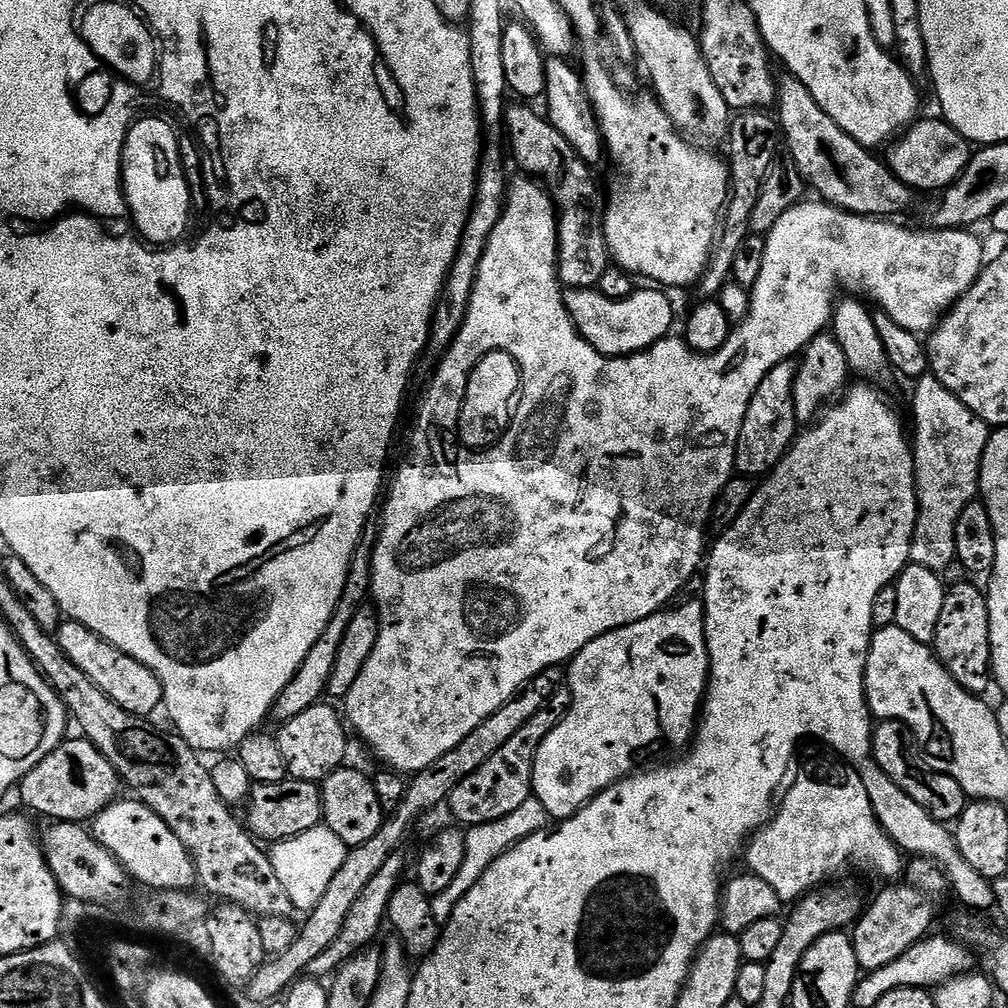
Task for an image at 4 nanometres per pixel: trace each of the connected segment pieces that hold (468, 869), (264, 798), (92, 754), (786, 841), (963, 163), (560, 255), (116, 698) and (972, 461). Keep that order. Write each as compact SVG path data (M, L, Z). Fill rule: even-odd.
M532 797L527 799L522 806L514 810L506 818L490 823L471 825L465 831L466 858L463 859L457 878L454 878L454 881L450 882L449 886L446 886L442 894L438 894L432 899L432 909L439 916L439 919L446 922L450 914L453 913L454 906L461 901L461 898L474 886L475 882L478 882L478 879L485 873L485 870L501 854L512 848L520 840L525 840L530 834L547 827L549 820L548 811L538 802L536 797Z
M291 778L282 782L252 784L246 801L247 808L246 827L260 842L275 842L306 834L306 830L314 830L324 818L320 784Z
M68 738L24 776L18 785L18 793L29 813L49 816L47 819L52 822L65 820L78 824L91 822L98 813L106 810L106 806L116 803L121 795L120 788L122 781L116 767L92 743L83 738Z
M831 759L812 760L797 774L796 781L787 785L788 793L786 788L783 793L784 801L782 796L774 815L746 845L747 871L762 878L762 882L767 882L782 902L795 902L800 897L817 891L821 885L834 878L831 876L842 871L851 860L864 871L873 872L874 875L888 880L884 882L895 881L905 871L905 857L876 820L870 797L866 794L862 778L856 773L855 767L844 763L843 759Z
M943 118L937 120L917 119L911 128L899 138L891 141L887 149L886 163L889 170L909 188L920 192L943 193L944 189L956 183L966 170L974 155L973 145L954 125Z
M512 102L507 105L504 114L504 128L508 132L508 144L512 147L512 156L520 167L521 173L535 178L548 190L552 203L556 205L558 213L558 227L556 230L556 272L560 275L561 285L565 289L590 288L599 285L602 274L610 267L608 243L604 237L604 218L602 215L602 196L600 188L592 177L593 169L581 160L580 155L554 130L554 126L543 115L535 112L535 107L524 102Z
M65 619L54 635L66 658L70 658L70 662L74 662L74 666L78 666L78 670L82 670L82 674L86 674L86 678L90 678L90 682L98 686L98 690L102 690L115 704L122 706L122 710L148 718L156 707L159 709L163 705L164 691L156 675L142 666L142 662L130 658L130 654L118 650L118 646L94 634L94 630L82 626L76 620Z
M931 374L924 375L915 381L913 388L916 388L912 392L912 420L916 423L916 436L914 432L914 451L912 457L916 463L916 501L918 502L918 514L916 515L916 525L914 526L914 538L910 546L911 563L918 566L926 566L926 570L943 574L951 564L956 563L954 526L958 523L958 514L962 514L962 510L966 510L966 506L973 503L980 496L980 467L982 466L982 454L988 445L990 426L985 420L978 418L978 414L974 414L974 410L970 410L970 406L966 406L957 396L950 394L950 390L946 390L946 386L942 386L942 382L938 382L936 376Z

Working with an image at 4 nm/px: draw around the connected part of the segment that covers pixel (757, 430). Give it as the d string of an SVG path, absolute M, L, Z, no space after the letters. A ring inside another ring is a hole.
M789 362L774 366L762 386L754 394L742 422L742 434L736 447L736 472L749 478L760 478L779 464L798 435L798 421L794 414L792 387L796 381L797 365ZM757 476L757 477L756 477Z

